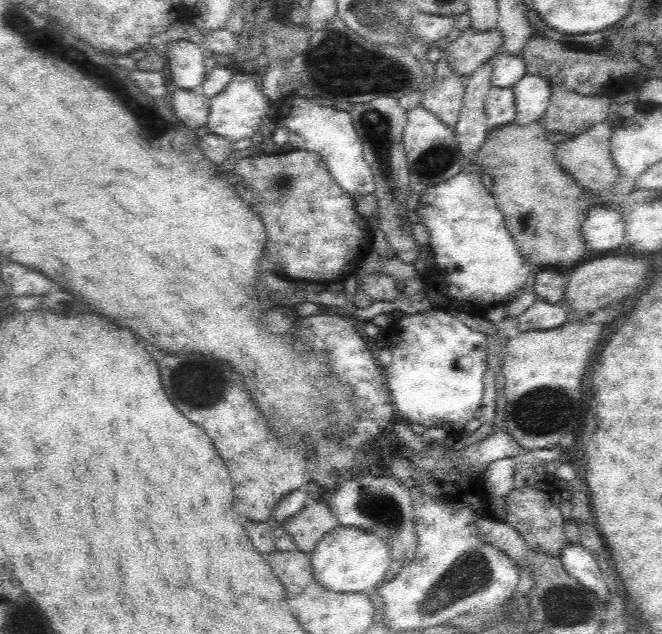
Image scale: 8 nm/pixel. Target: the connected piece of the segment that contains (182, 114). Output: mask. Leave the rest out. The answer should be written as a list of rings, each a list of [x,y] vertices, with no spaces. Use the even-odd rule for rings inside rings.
[[[198,85],[194,90],[178,89],[172,94],[174,112],[188,128],[200,128],[206,125],[208,120],[211,99],[202,95],[201,90],[201,85]]]

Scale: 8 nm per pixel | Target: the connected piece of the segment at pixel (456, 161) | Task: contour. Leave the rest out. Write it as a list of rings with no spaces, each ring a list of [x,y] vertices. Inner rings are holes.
[[[422,106],[407,111],[403,141],[411,180],[415,186],[435,185],[448,180],[456,176],[466,164],[456,140],[455,130],[451,126],[446,126],[433,112]]]

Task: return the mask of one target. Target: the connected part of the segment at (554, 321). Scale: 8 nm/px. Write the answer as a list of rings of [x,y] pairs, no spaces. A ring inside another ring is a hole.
[[[537,300],[528,310],[516,319],[516,331],[548,330],[566,324],[568,313],[560,303],[550,304],[544,300]]]

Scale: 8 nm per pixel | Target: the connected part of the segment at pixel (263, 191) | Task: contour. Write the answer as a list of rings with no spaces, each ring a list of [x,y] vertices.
[[[291,149],[285,153],[273,152],[251,154],[242,158],[236,166],[229,168],[239,177],[239,184],[249,191],[250,204],[256,204],[254,210],[260,214],[266,226],[268,244],[264,252],[262,270],[274,270],[300,281],[327,284],[332,280],[343,281],[360,268],[366,255],[373,251],[371,247],[373,220],[362,217],[356,211],[354,197],[340,188],[329,173],[324,159],[309,150]]]

